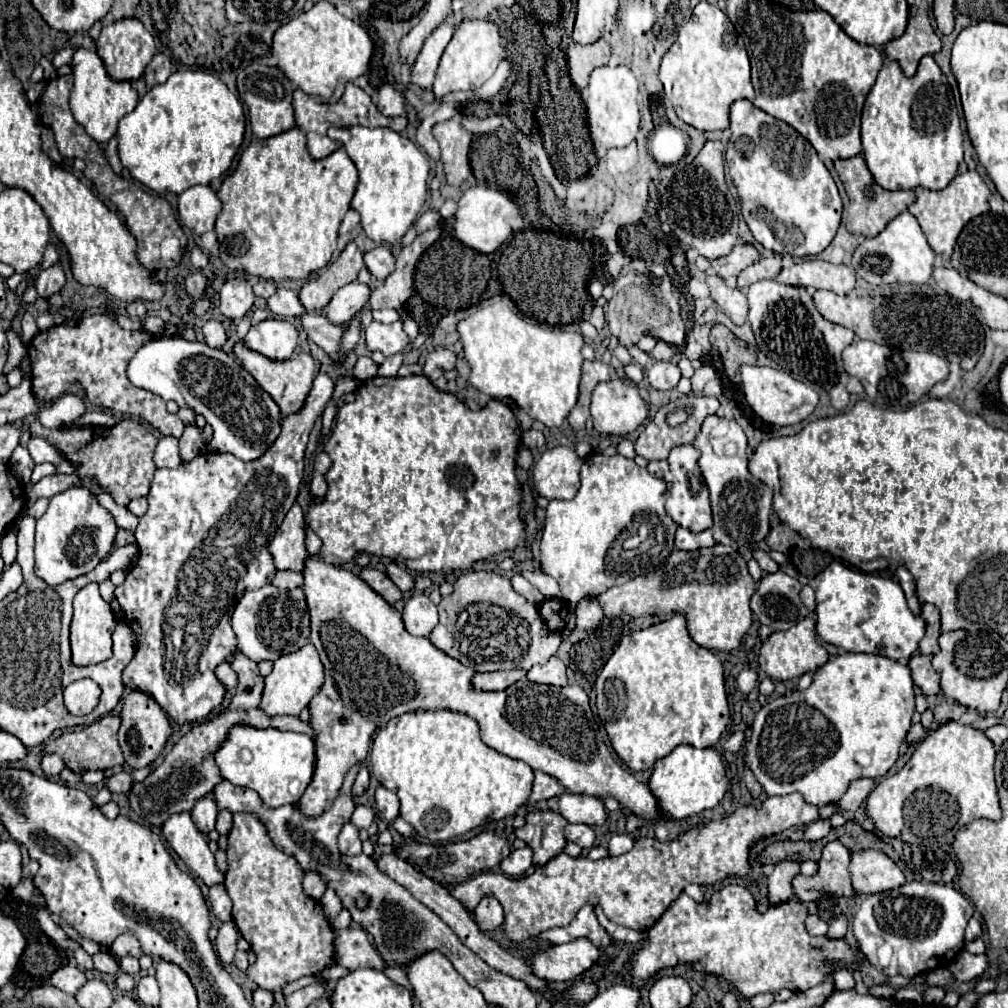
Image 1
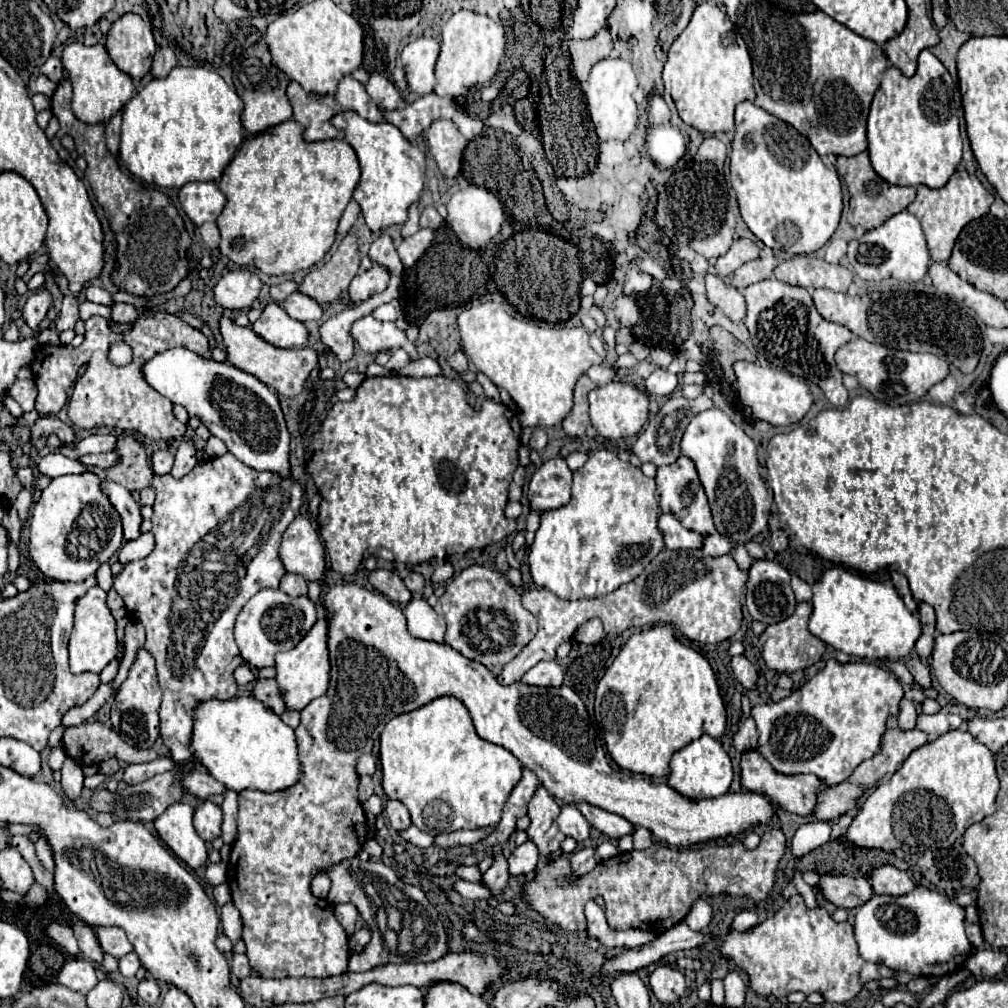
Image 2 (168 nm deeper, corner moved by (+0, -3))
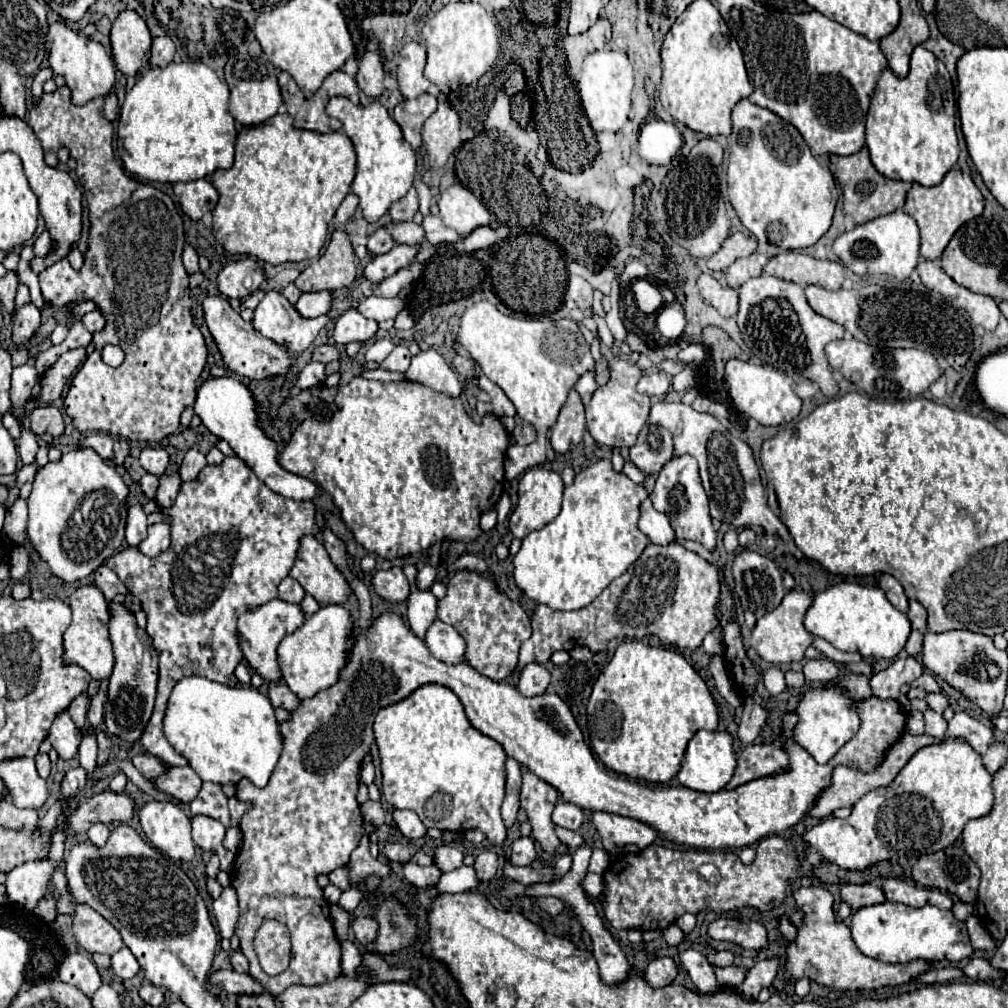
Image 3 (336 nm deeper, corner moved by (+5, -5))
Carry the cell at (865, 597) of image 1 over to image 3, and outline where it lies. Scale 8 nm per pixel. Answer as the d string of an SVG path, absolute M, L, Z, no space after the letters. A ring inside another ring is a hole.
M840 583L818 593L806 613L804 627L812 635L830 641L840 651L874 659L894 659L904 649L910 635L908 617L886 599L880 587L862 587L856 583Z

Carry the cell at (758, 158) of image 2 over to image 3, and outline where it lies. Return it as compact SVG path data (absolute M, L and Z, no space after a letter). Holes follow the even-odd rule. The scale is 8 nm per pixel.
M748 99L732 109L732 125L728 197L744 227L782 249L814 245L830 229L838 201L838 187L830 169L812 157L794 125Z

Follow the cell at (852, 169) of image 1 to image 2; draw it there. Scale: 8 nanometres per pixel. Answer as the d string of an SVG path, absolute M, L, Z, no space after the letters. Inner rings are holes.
M863 151L853 157L837 157L837 173L843 177L849 193L851 193L851 213L849 213L849 223L853 227L863 227L865 231L881 227L889 217L901 213L907 209L909 203L915 199L915 187L895 187L883 181L871 167L869 163L869 153Z

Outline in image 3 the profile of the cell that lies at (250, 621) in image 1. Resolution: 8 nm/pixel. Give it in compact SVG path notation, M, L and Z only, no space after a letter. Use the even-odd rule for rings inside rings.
M274 599L256 611L246 611L238 619L238 629L240 629L240 647L244 653L244 659L250 663L250 667L266 681L278 681L282 677L280 665L278 665L278 643L290 633L296 631L304 623L304 613L300 611L298 605L286 603L282 599Z

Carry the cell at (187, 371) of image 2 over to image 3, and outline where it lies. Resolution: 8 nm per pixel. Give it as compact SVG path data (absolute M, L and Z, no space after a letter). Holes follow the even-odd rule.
M218 377L218 379L206 379L198 391L196 391L196 403L194 411L200 415L202 423L220 439L228 441L230 447L236 451L236 455L250 465L250 469L278 495L290 497L296 501L312 501L318 495L316 483L312 483L306 477L294 475L280 467L278 463L278 451L276 443L264 435L264 431L258 427L258 415L256 415L256 403L252 399L252 393L248 387L244 387L240 381L232 377Z

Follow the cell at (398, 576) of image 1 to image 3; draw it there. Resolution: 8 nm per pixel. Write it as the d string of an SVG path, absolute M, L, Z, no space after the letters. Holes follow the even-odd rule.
M424 565L420 571L418 571L418 577L416 577L416 587L422 589L422 591L428 591L432 587L436 579L436 571L430 567L430 565Z

